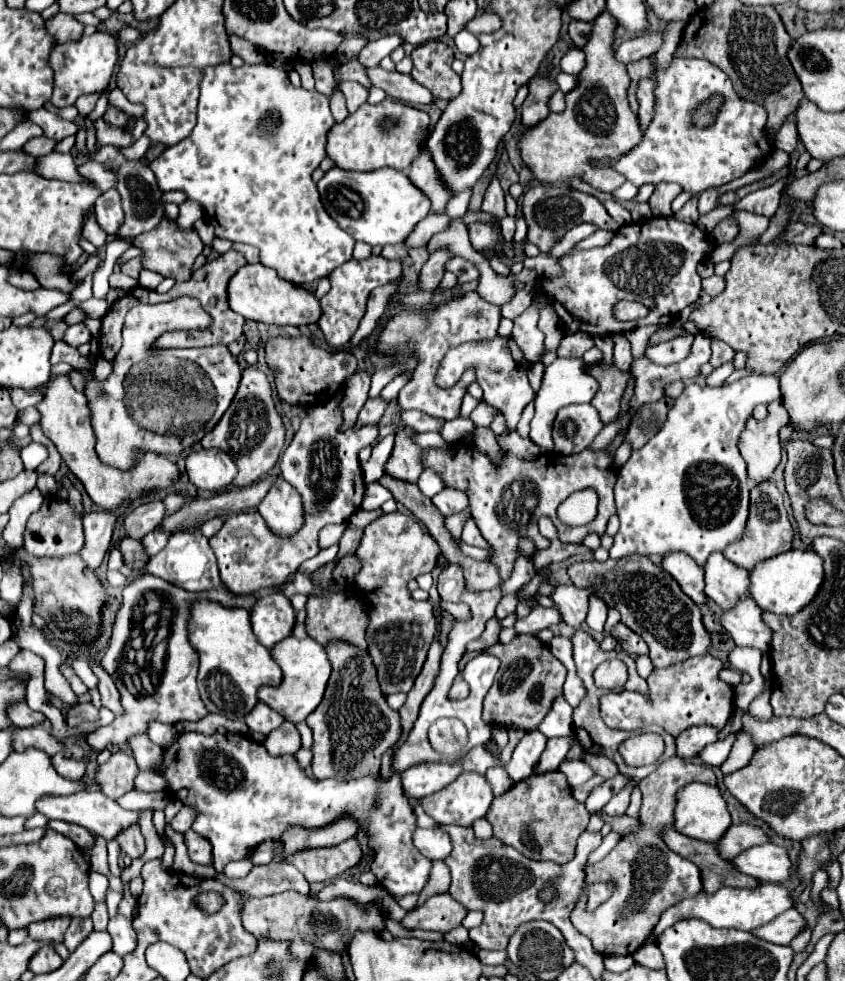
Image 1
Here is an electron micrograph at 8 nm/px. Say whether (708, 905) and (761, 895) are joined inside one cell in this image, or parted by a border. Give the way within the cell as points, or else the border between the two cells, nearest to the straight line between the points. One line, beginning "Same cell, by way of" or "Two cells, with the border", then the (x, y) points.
Same cell, by way of (734, 913)

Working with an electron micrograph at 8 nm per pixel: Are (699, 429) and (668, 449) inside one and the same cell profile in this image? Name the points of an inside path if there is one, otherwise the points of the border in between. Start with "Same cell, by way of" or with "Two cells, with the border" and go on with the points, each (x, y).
Same cell, by way of (670, 459)

